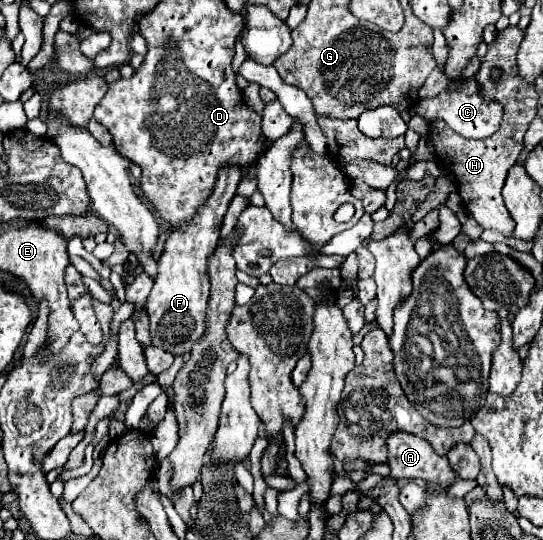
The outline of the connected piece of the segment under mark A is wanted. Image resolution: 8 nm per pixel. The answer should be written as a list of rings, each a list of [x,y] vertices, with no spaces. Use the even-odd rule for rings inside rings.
[[[398,431],[386,443],[392,479],[416,479],[442,487],[450,487],[456,481],[448,459],[436,455],[426,439]]]

